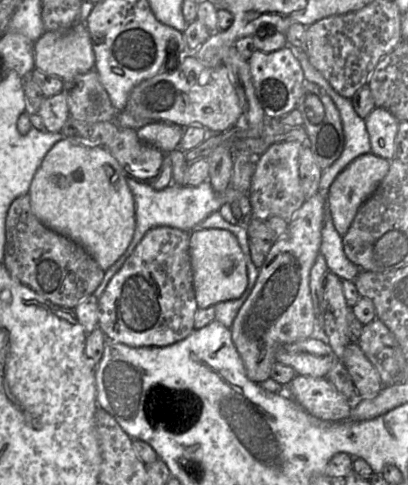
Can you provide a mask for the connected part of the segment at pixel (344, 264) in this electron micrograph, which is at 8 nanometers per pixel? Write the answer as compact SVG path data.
M326 200L320 254L324 256L330 272L341 280L354 281L360 270L346 257L342 237L333 225Z

